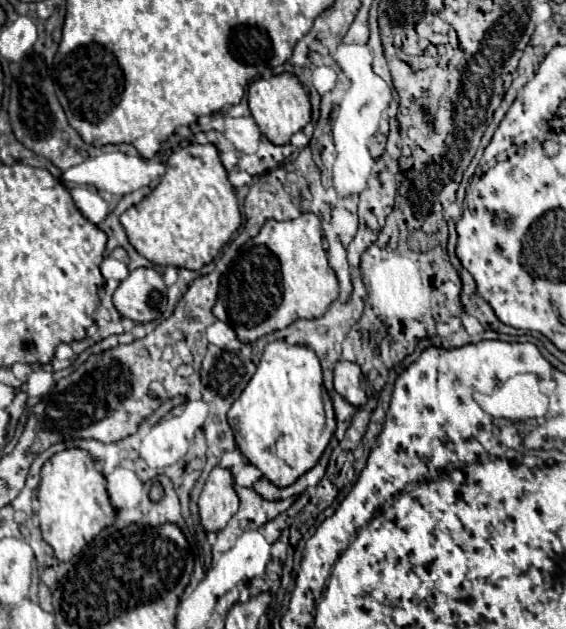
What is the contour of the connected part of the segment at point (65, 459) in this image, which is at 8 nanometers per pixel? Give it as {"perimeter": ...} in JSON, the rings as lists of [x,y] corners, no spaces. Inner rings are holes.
{"perimeter":[[[81,448],[57,452],[45,462],[41,470],[41,484],[37,488],[37,500],[41,536],[61,562],[69,562],[103,528],[115,522],[115,510],[105,490],[105,478],[95,470],[95,460]]]}

